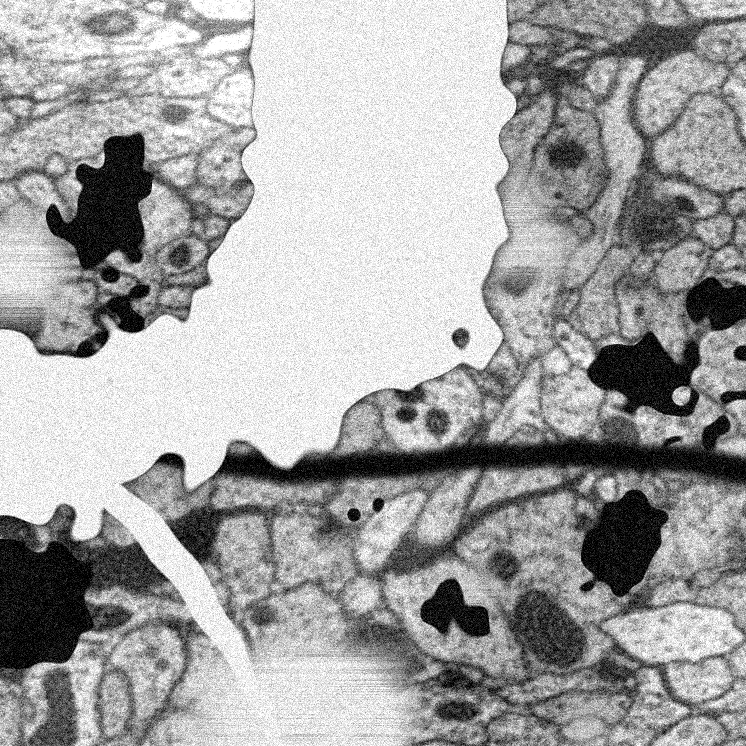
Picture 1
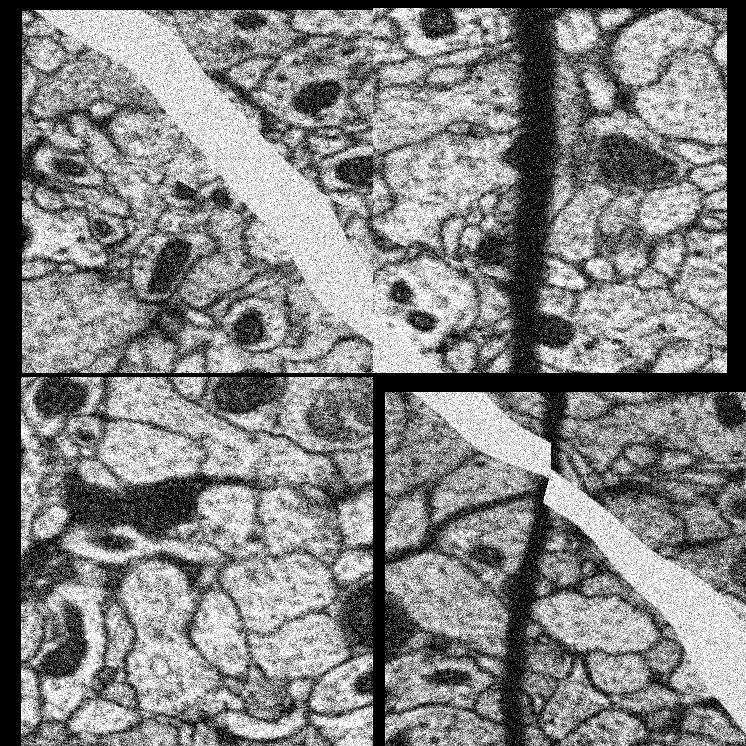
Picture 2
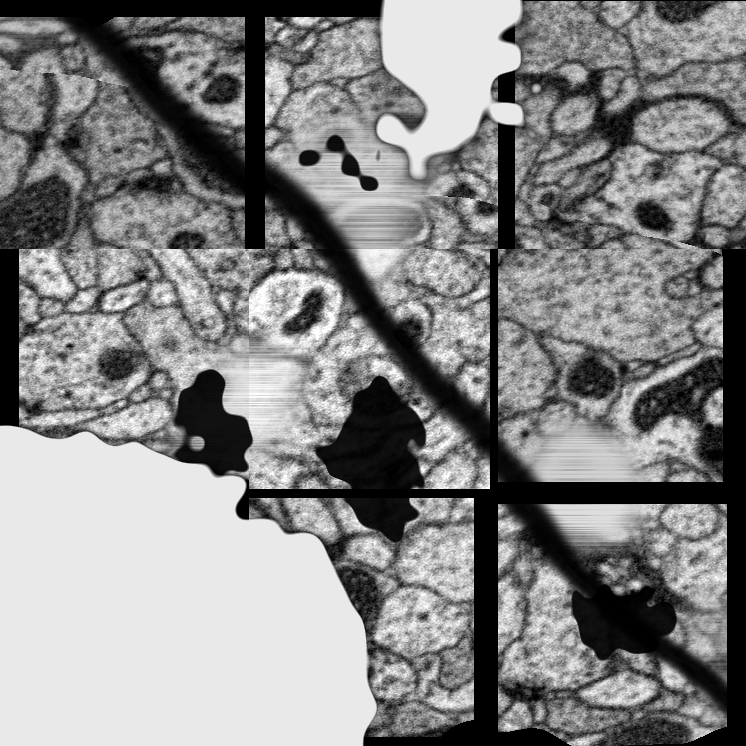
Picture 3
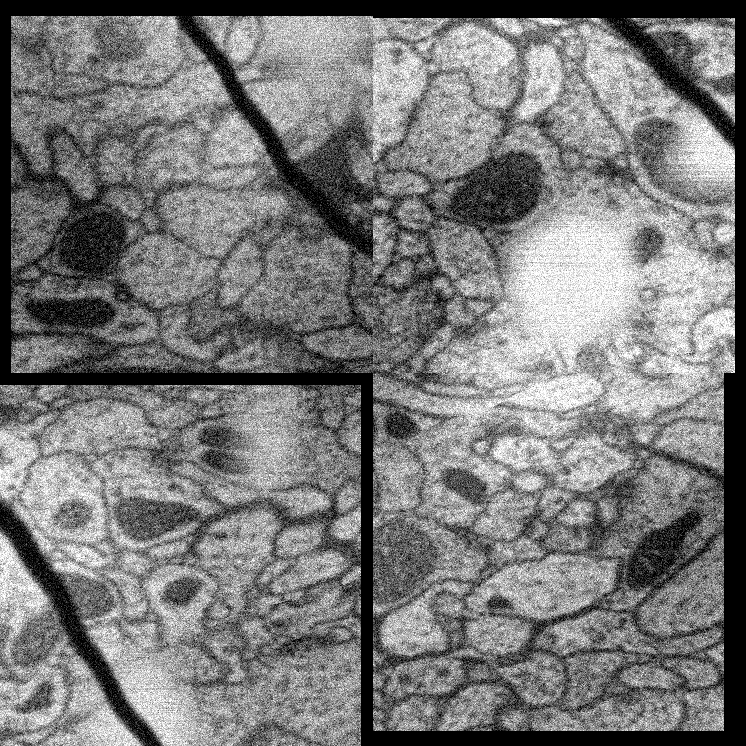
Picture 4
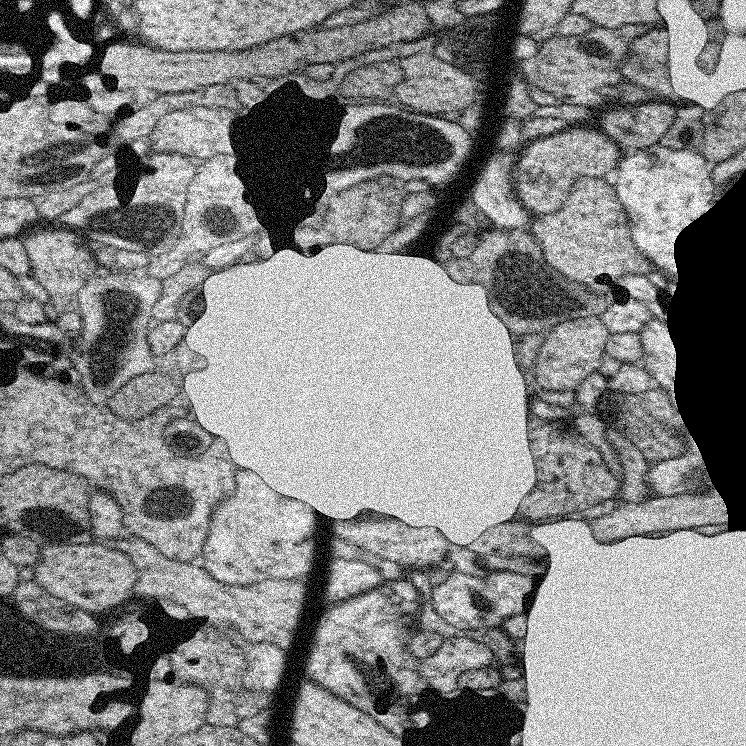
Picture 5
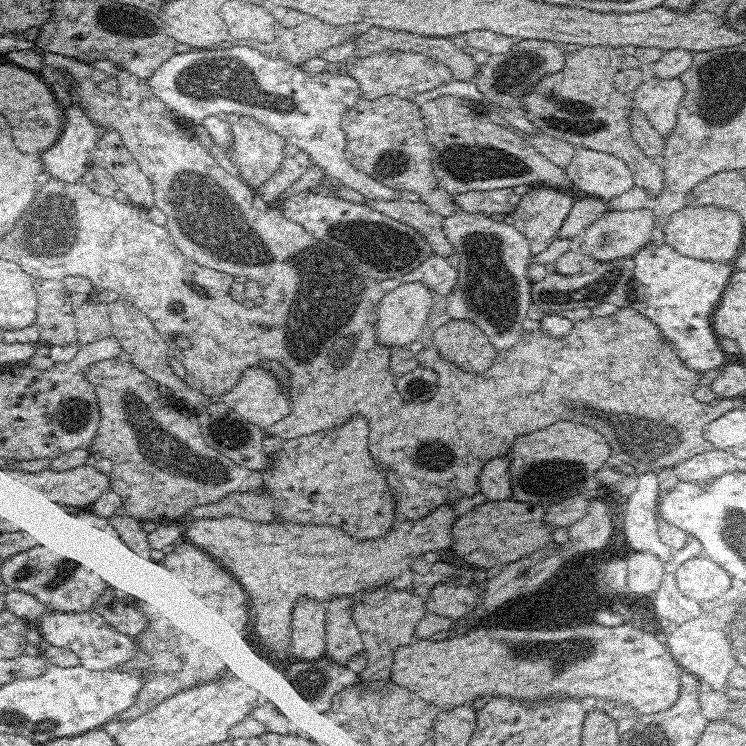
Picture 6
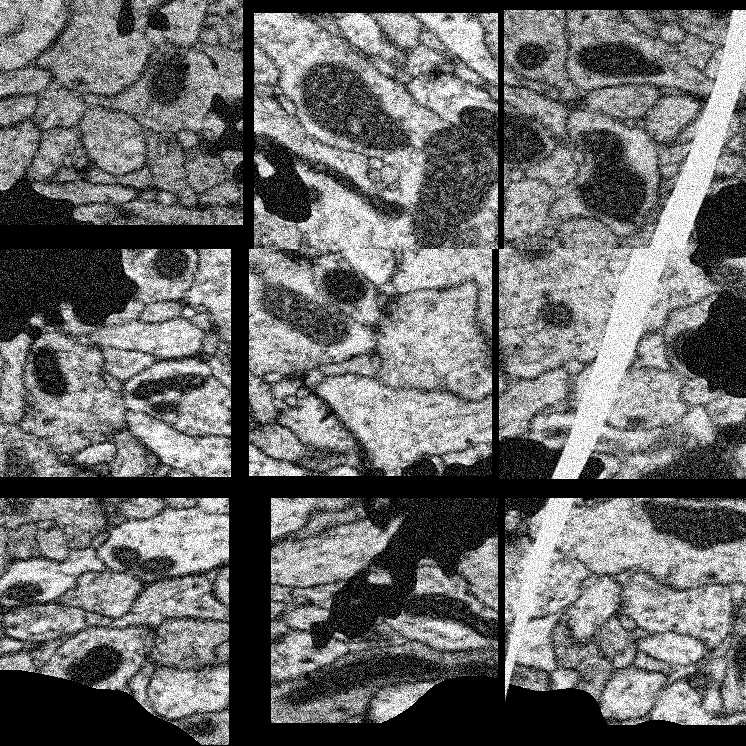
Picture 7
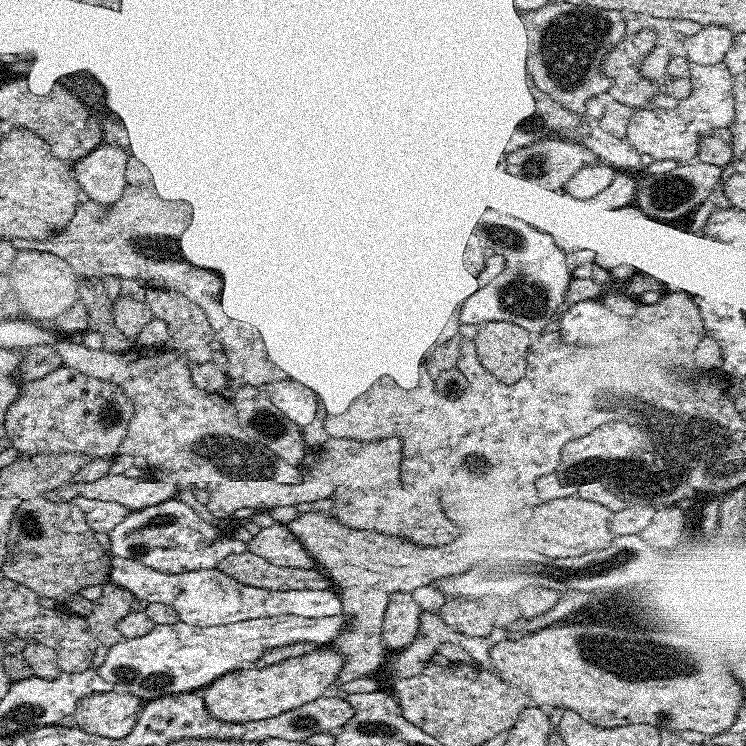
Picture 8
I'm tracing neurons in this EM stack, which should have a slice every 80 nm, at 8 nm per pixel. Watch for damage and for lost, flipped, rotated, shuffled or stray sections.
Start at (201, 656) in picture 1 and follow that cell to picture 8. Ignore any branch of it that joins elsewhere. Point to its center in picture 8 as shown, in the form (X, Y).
(525, 743)

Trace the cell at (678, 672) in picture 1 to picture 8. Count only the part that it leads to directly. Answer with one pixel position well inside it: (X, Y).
(112, 716)

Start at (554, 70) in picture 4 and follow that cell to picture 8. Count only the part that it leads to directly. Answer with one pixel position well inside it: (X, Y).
(101, 175)

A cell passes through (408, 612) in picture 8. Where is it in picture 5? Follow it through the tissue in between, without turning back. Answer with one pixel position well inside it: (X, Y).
(330, 732)

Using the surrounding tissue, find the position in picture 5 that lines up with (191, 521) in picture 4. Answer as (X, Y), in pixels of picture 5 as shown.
(105, 229)

